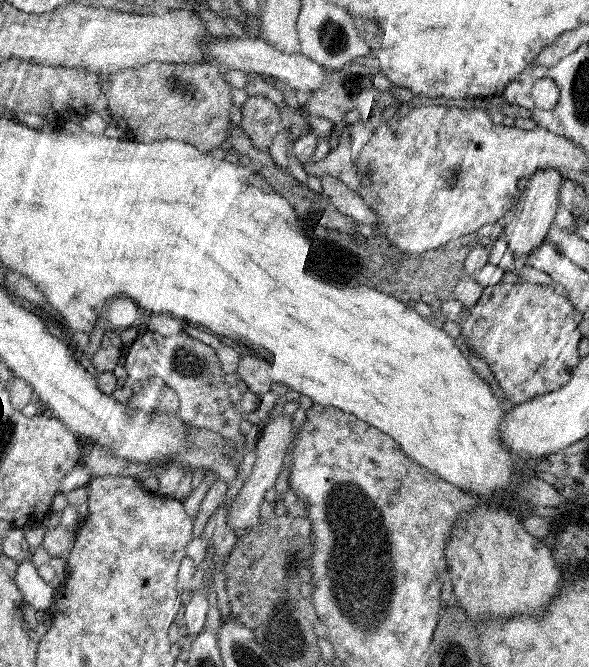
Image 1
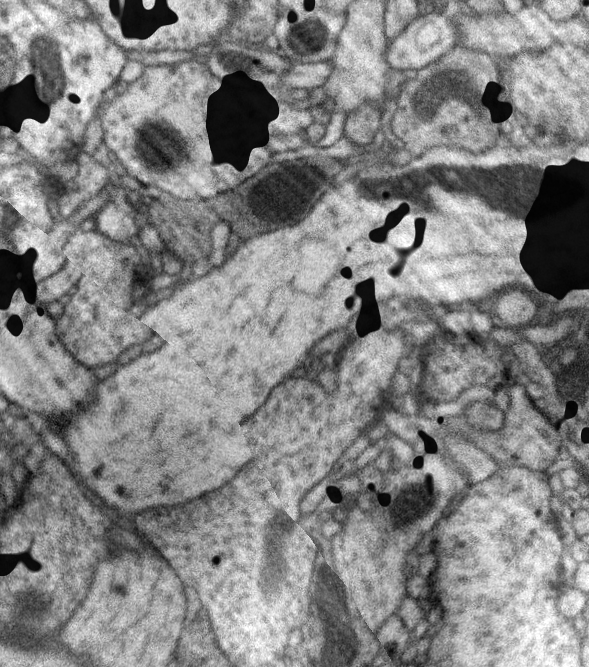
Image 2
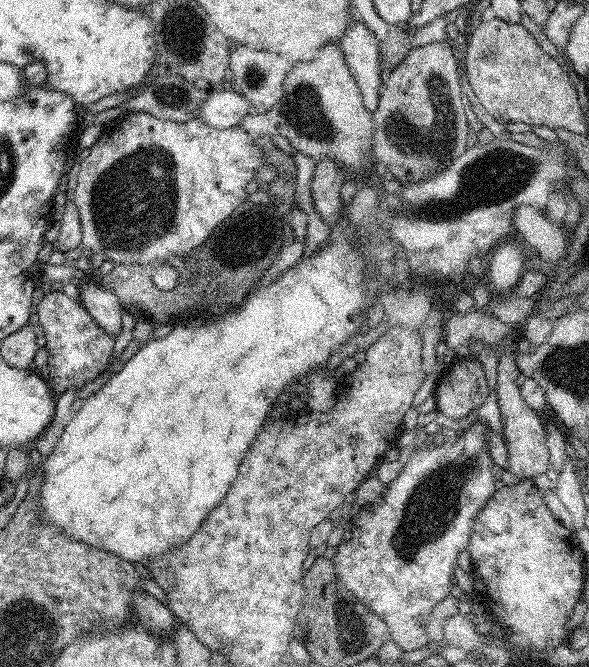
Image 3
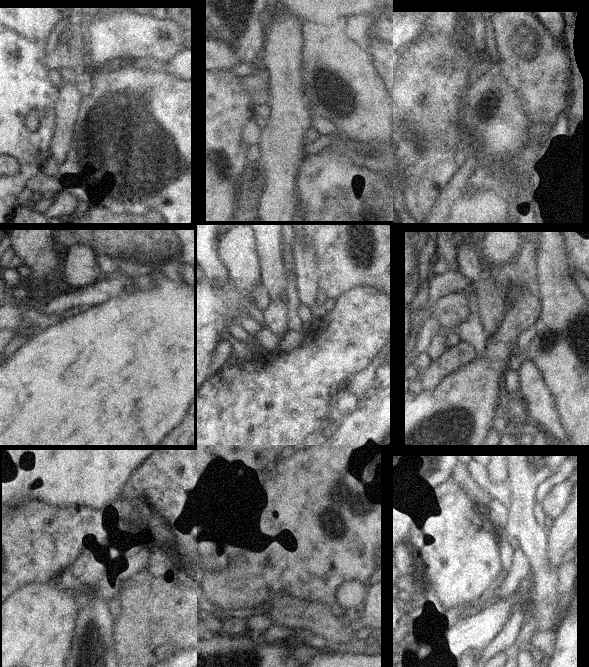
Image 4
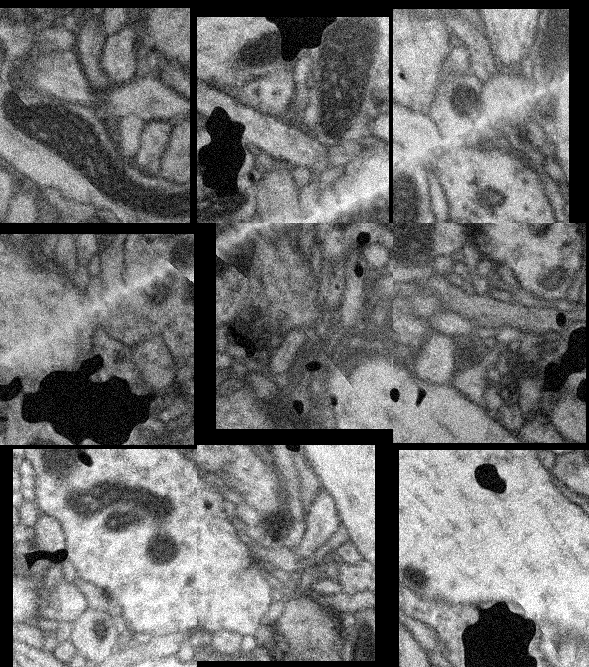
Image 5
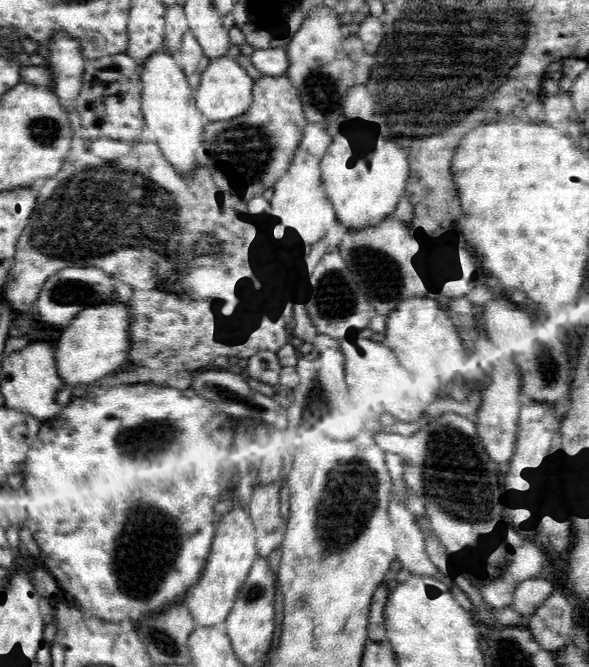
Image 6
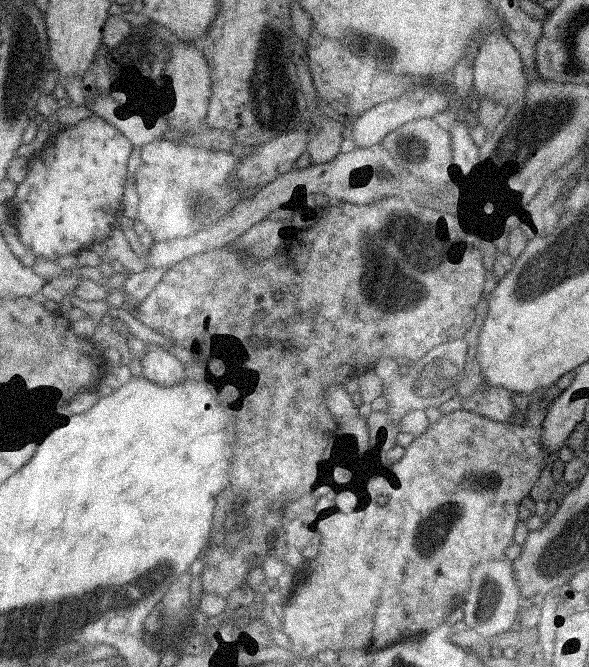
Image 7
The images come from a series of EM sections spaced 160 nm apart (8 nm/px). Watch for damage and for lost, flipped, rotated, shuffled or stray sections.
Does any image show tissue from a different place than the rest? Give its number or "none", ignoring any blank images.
6

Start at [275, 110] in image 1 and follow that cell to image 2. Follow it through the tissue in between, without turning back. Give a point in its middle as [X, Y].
[362, 127]

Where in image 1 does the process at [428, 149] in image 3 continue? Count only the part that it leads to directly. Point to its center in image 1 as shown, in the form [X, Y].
[158, 102]

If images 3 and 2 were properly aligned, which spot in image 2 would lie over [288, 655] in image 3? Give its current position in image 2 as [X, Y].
[280, 637]

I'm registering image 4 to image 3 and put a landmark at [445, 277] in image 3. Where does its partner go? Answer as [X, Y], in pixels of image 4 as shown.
[430, 265]

